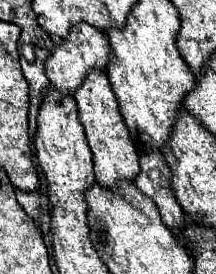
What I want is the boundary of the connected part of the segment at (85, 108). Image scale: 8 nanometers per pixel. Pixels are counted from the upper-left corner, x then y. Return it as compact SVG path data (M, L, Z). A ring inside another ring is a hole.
M98 68L90 70L84 78L84 84L74 92L74 98L76 98L78 110L80 110L80 122L86 130L86 140L94 154L96 182L104 188L110 188L120 178L134 180L136 168L140 166L138 158L136 158L136 148L130 138L130 132L122 120L122 114L118 112L118 102L110 88L106 72L98 70Z

